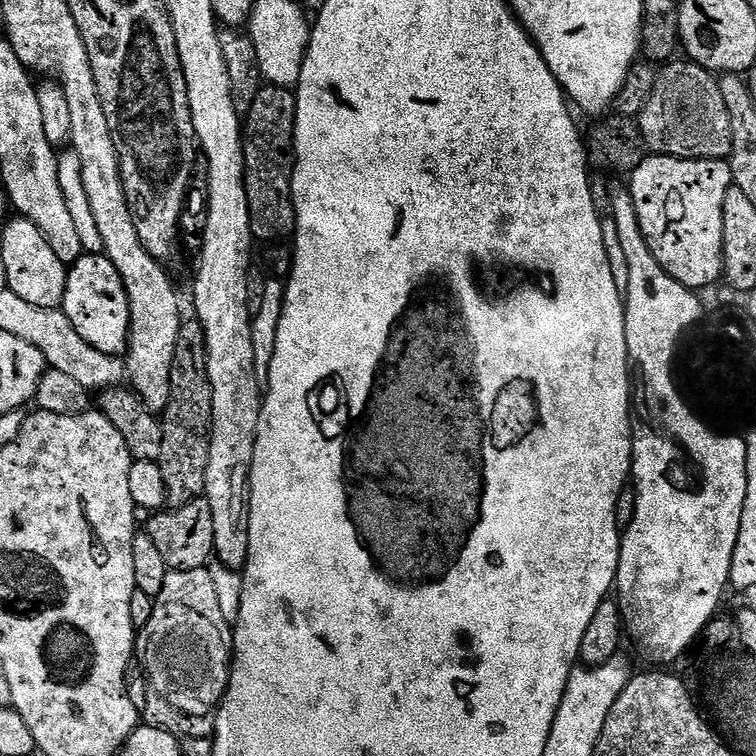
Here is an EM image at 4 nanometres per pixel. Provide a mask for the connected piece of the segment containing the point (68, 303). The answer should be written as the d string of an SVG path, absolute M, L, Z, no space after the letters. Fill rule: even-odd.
M85 254L75 260L68 268L68 285L64 291L62 311L70 318L74 330L94 346L94 350L102 350L102 354L123 357L128 350L130 334L130 306L126 298L126 290L114 262L110 262L103 254Z

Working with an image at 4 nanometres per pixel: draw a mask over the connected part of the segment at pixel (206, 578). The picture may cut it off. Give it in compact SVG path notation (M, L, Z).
M207 567L186 570L185 572L169 571L166 582L162 586L162 594L158 594L154 601L150 622L146 623L144 628L139 629L136 648L144 652L150 651L151 648L161 648L164 652L172 653L168 656L169 661L160 660L157 662L156 668L149 667L147 669L146 675L153 693L149 695L144 716L145 719L148 718L149 725L166 728L176 736L188 736L195 731L193 728L196 726L196 722L190 716L182 714L185 710L192 710L194 708L192 702L198 704L198 700L186 698L186 690L184 690L184 700L178 700L177 705L168 708L164 693L177 691L179 688L191 688L191 691L198 692L198 698L200 698L200 692L211 692L213 696L222 700L224 691L228 689L228 673L232 662L233 629L226 622L226 618L222 618L222 609L218 607L218 594L214 590L214 578Z

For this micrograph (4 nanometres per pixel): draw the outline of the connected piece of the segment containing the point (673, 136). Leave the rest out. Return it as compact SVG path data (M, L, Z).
M676 63L657 75L654 94L638 117L645 149L679 160L727 160L732 154L730 110L726 110L719 79L701 64Z

